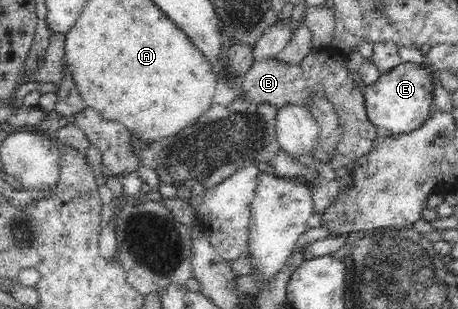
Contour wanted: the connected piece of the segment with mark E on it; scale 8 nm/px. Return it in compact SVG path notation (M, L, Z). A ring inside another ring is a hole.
M403 62L380 75L376 83L366 86L364 100L369 121L389 134L408 133L424 125L431 114L434 99L434 74L422 64Z

